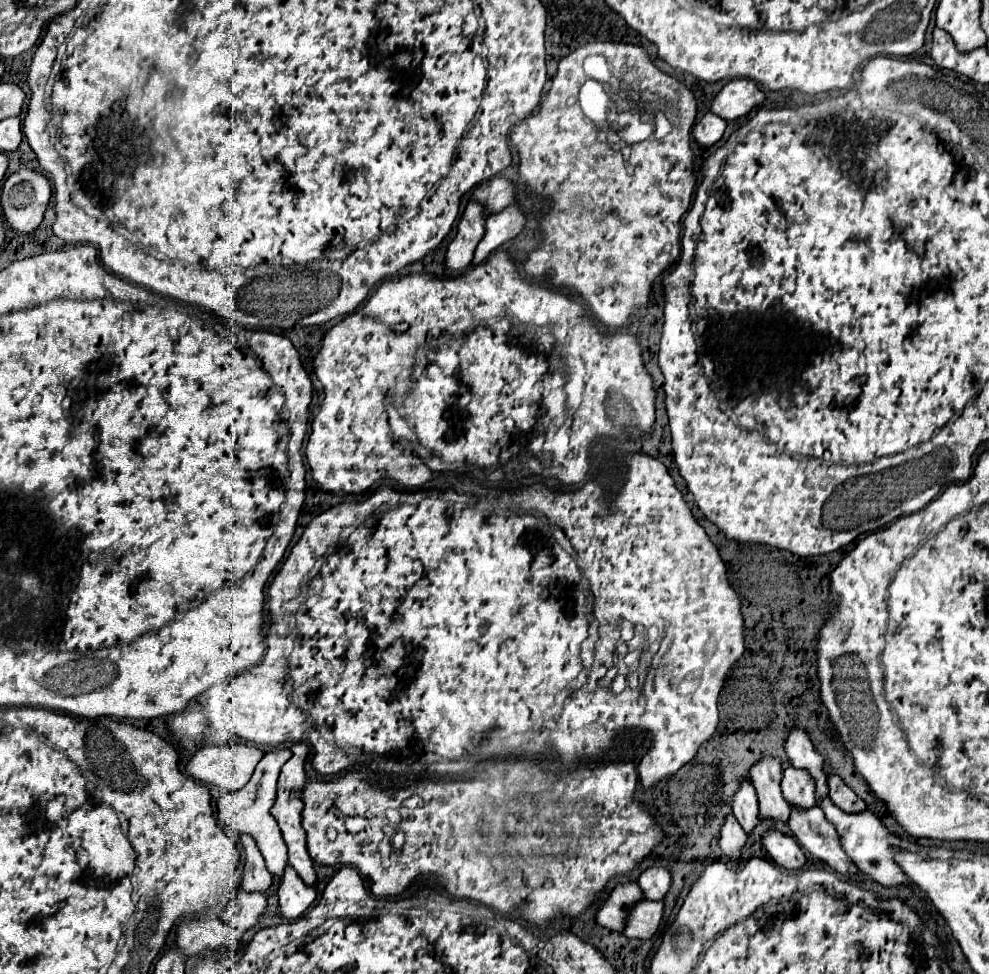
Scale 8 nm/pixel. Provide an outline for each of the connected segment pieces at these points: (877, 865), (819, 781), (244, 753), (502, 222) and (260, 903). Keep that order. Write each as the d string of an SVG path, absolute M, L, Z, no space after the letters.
M822 798L822 800L818 802L818 806L824 810L826 820L836 828L836 834L838 834L838 840L840 840L840 846L844 848L844 852L854 860L854 864L856 864L862 872L870 874L874 880L878 880L878 882L884 884L884 886L898 886L898 884L906 884L906 882L908 882L908 878L904 876L904 872L896 866L892 852L888 850L890 846L902 846L902 848L906 848L906 850L916 850L916 852L920 852L922 856L934 856L934 858L950 858L950 856L956 856L956 858L970 858L970 856L972 856L972 854L966 852L966 850L956 850L956 852L954 852L954 850L946 850L946 848L924 848L924 846L918 846L918 844L906 844L906 842L902 842L900 838L892 836L892 834L884 828L884 824L880 822L880 818L876 818L870 810L862 810L862 812L856 812L856 814L846 814L846 812L842 812L840 808L836 808L836 806L830 802L830 798Z
M794 724L788 730L788 736L784 738L784 750L786 750L792 766L804 768L804 770L810 772L810 776L814 776L816 788L818 788L818 798L828 796L828 792L826 792L826 774L822 770L822 758L814 750L814 746L810 742L810 736L798 724Z
M246 744L206 746L190 758L186 772L198 782L232 792L240 790L250 780L262 754L260 748Z
M510 204L494 216L488 216L484 224L484 236L476 246L474 260L470 266L482 264L494 250L498 250L504 242L512 240L524 228L524 220L524 212L516 204Z
M244 888L236 890L236 896L224 908L222 920L242 936L250 926L258 922L258 916L266 908L266 898L262 892L246 892Z

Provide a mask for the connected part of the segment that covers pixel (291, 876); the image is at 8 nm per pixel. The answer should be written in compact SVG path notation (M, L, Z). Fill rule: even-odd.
M288 864L282 874L282 882L278 886L278 898L280 898L280 914L286 918L298 918L314 902L316 886L308 886L306 882L302 882L302 878Z

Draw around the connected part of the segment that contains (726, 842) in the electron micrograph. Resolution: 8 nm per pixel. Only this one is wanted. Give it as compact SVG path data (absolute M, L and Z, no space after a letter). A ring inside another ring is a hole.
M732 812L724 818L724 826L720 830L720 850L732 858L734 862L740 858L740 850L746 842L748 834L744 832L744 828L738 824L738 820L734 820Z

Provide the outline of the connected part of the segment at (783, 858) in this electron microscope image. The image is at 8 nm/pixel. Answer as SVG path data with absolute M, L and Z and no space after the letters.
M766 830L762 836L762 846L778 866L784 866L788 870L798 870L806 862L806 854L798 846L798 842L778 830Z

